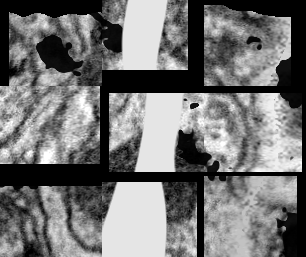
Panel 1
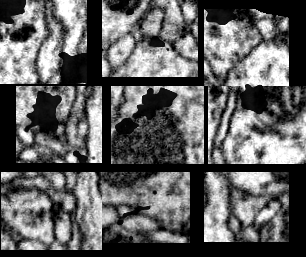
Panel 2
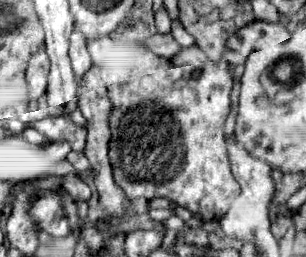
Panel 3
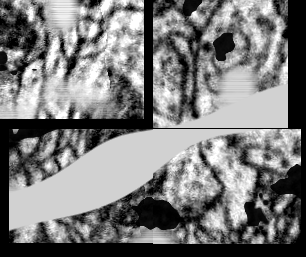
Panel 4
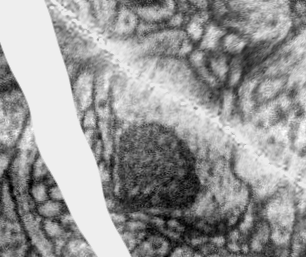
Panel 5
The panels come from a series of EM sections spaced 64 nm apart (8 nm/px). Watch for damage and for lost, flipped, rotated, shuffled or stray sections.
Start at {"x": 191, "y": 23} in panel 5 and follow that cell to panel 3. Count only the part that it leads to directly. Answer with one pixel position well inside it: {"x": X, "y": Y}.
{"x": 163, "y": 20}

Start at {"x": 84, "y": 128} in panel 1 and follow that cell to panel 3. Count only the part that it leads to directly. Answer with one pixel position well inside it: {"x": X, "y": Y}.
{"x": 80, "y": 58}

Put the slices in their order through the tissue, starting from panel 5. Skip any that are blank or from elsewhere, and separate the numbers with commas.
5, 4, 3, 2, 1

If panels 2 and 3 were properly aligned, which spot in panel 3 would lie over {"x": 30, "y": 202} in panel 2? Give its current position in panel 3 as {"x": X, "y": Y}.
{"x": 47, "y": 197}

